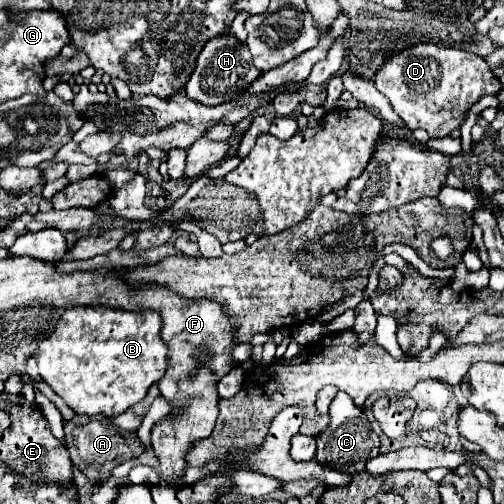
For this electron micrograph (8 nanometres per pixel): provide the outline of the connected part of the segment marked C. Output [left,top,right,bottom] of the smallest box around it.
[316,393,378,473]

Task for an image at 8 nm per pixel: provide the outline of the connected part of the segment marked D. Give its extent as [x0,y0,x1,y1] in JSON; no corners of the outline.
[374,43,502,137]

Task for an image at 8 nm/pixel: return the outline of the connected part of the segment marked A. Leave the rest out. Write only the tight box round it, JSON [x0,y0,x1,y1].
[64,415,144,485]

